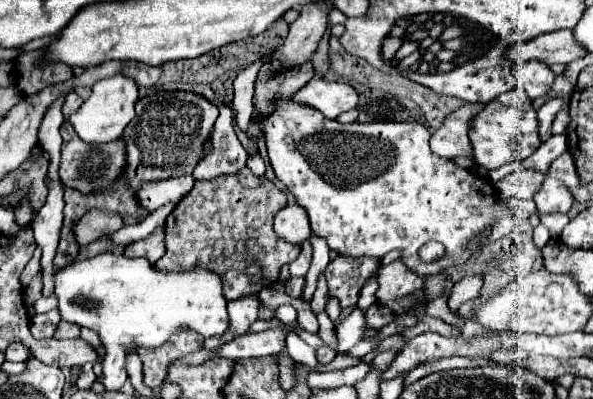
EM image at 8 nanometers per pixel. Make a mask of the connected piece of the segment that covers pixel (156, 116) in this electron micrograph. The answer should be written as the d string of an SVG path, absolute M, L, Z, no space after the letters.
M158 91L142 97L136 103L136 117L124 129L128 165L120 183L110 191L94 193L88 197L80 195L76 189L64 187L64 201L66 201L64 227L62 227L60 245L54 257L54 267L64 267L72 259L76 259L80 245L74 239L72 227L86 211L104 209L110 213L118 213L124 219L124 225L140 223L146 215L144 211L140 211L140 207L136 207L136 203L132 203L132 191L142 183L142 179L170 179L170 177L190 175L202 157L200 151L202 151L204 139L208 139L216 117L218 117L218 107L196 93Z

